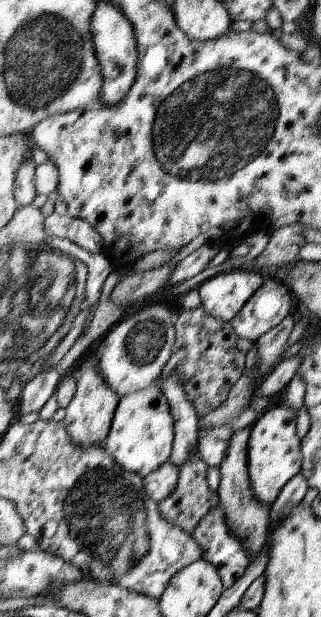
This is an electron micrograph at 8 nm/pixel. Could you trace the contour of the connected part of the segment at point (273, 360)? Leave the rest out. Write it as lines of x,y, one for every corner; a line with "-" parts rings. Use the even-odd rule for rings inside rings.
289,314
278,326
269,330
264,336
261,336
257,340
259,344
257,357
259,364
258,370
260,376
262,376
262,380
265,379
263,373
265,373
271,365
277,365
279,356
283,351
283,346
287,343
294,324
295,321
292,315

